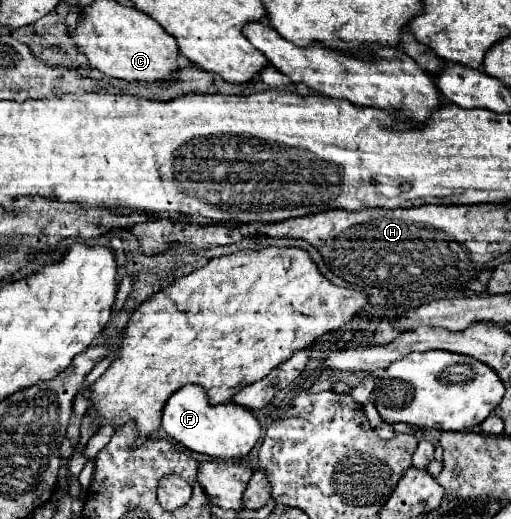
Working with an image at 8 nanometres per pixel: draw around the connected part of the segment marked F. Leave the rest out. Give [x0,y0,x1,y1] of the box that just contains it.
[161,385,261,459]

